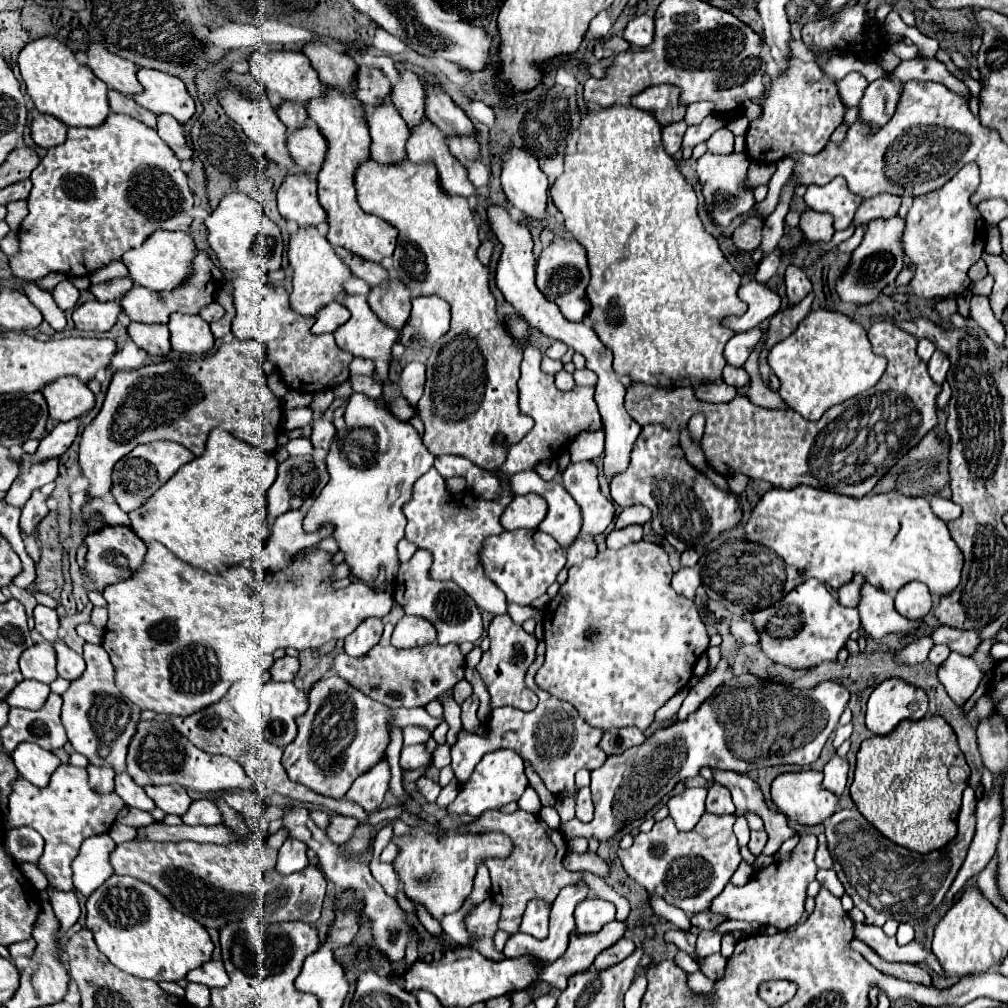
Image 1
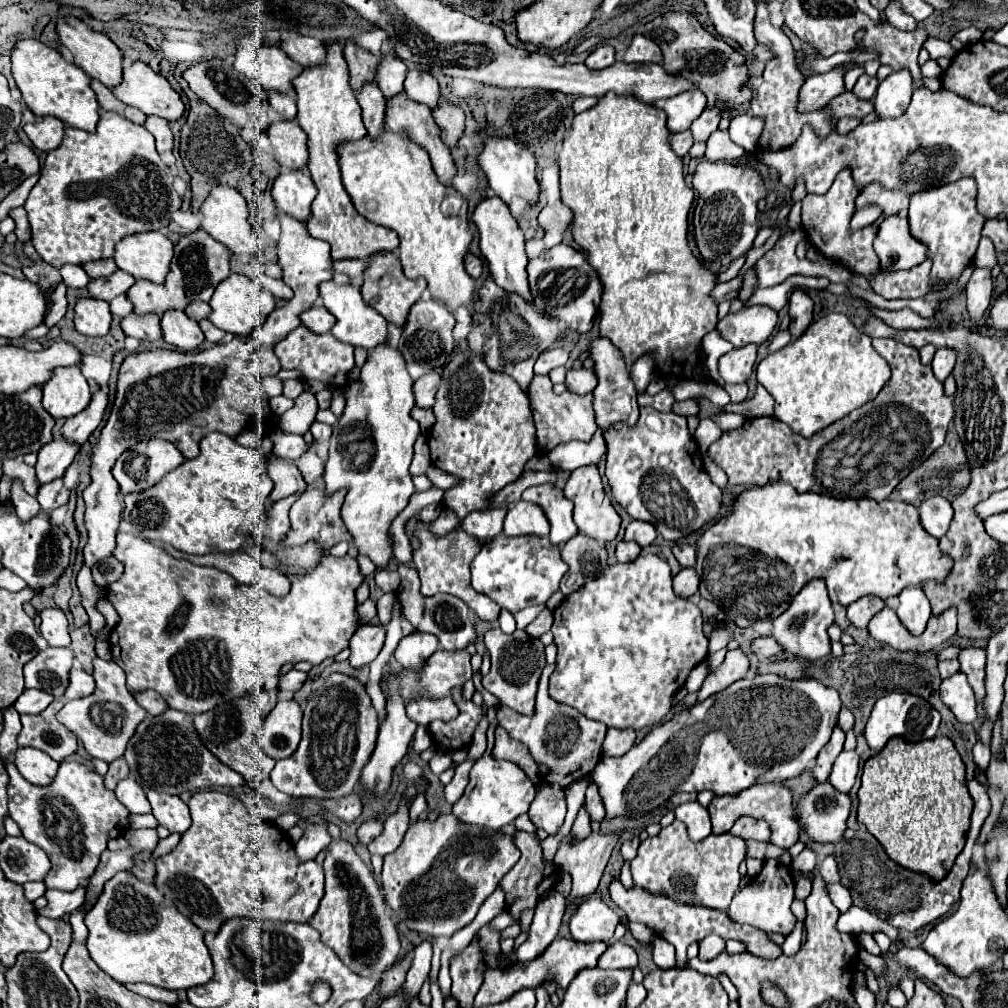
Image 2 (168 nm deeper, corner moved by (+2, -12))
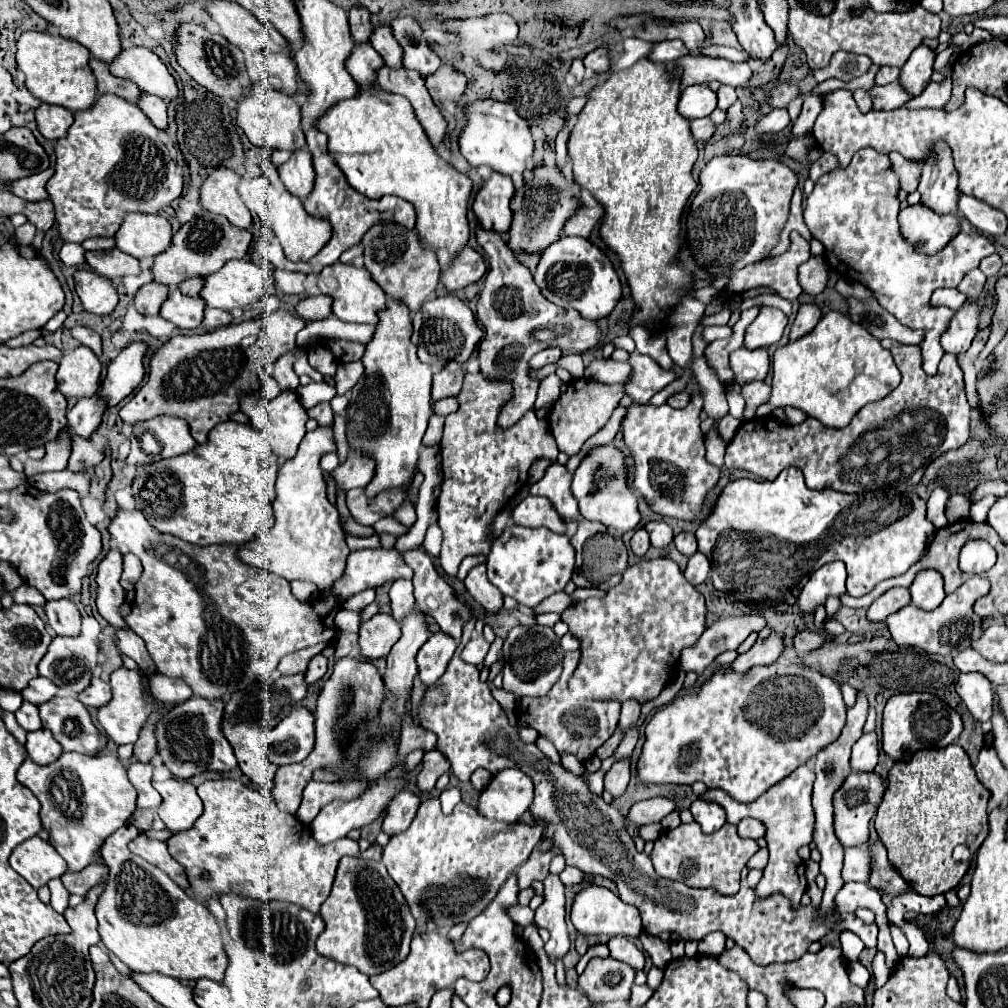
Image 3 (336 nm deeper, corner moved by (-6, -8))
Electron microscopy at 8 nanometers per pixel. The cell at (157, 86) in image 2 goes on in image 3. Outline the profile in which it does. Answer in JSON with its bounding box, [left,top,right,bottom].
[108,48,178,100]

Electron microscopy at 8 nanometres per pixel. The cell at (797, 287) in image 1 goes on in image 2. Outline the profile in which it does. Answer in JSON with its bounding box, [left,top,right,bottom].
[788,288,814,336]

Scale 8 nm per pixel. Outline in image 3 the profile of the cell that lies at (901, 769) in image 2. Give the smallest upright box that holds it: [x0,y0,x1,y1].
[874,744,990,896]

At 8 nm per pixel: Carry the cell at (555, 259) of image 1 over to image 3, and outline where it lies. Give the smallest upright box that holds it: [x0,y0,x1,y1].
[534,238,620,320]

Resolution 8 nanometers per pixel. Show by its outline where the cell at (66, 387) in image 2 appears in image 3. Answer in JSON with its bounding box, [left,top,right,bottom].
[56,346,102,398]

